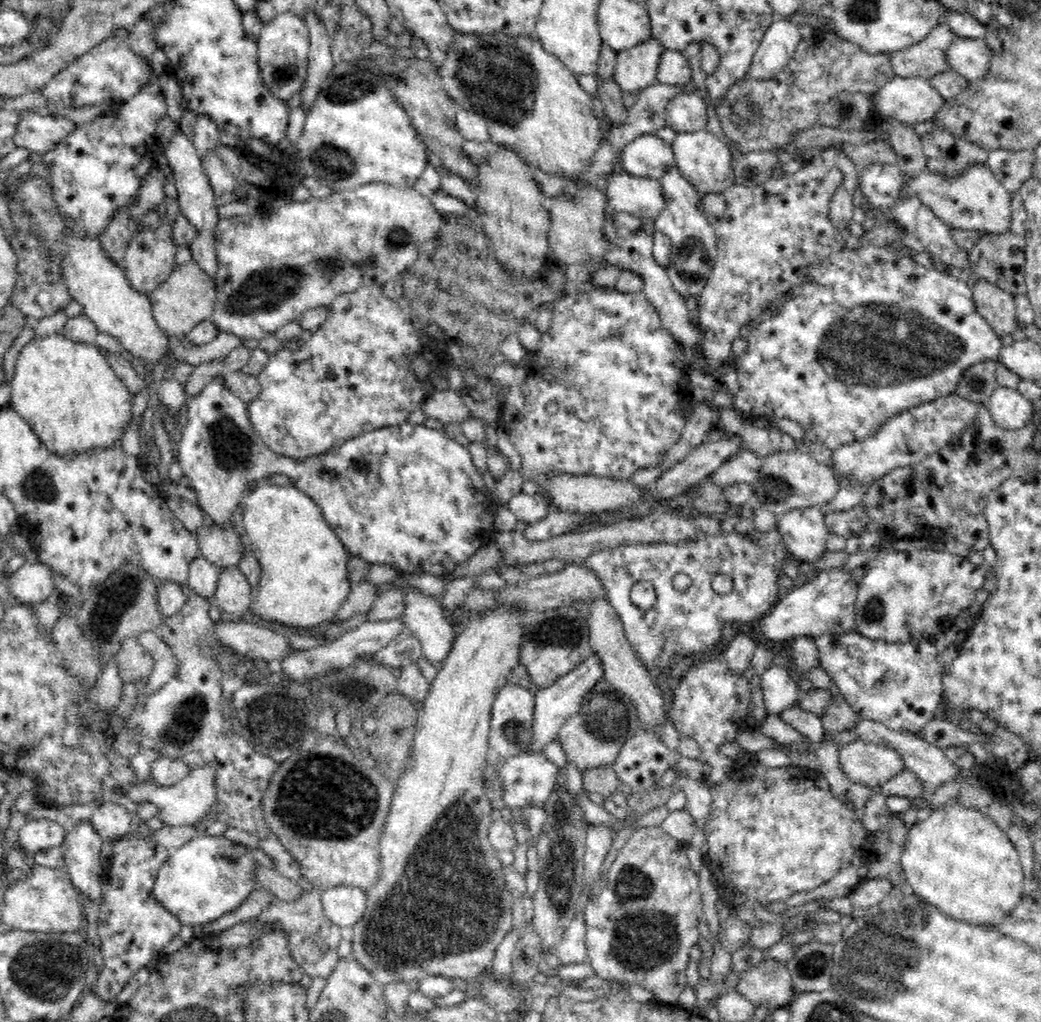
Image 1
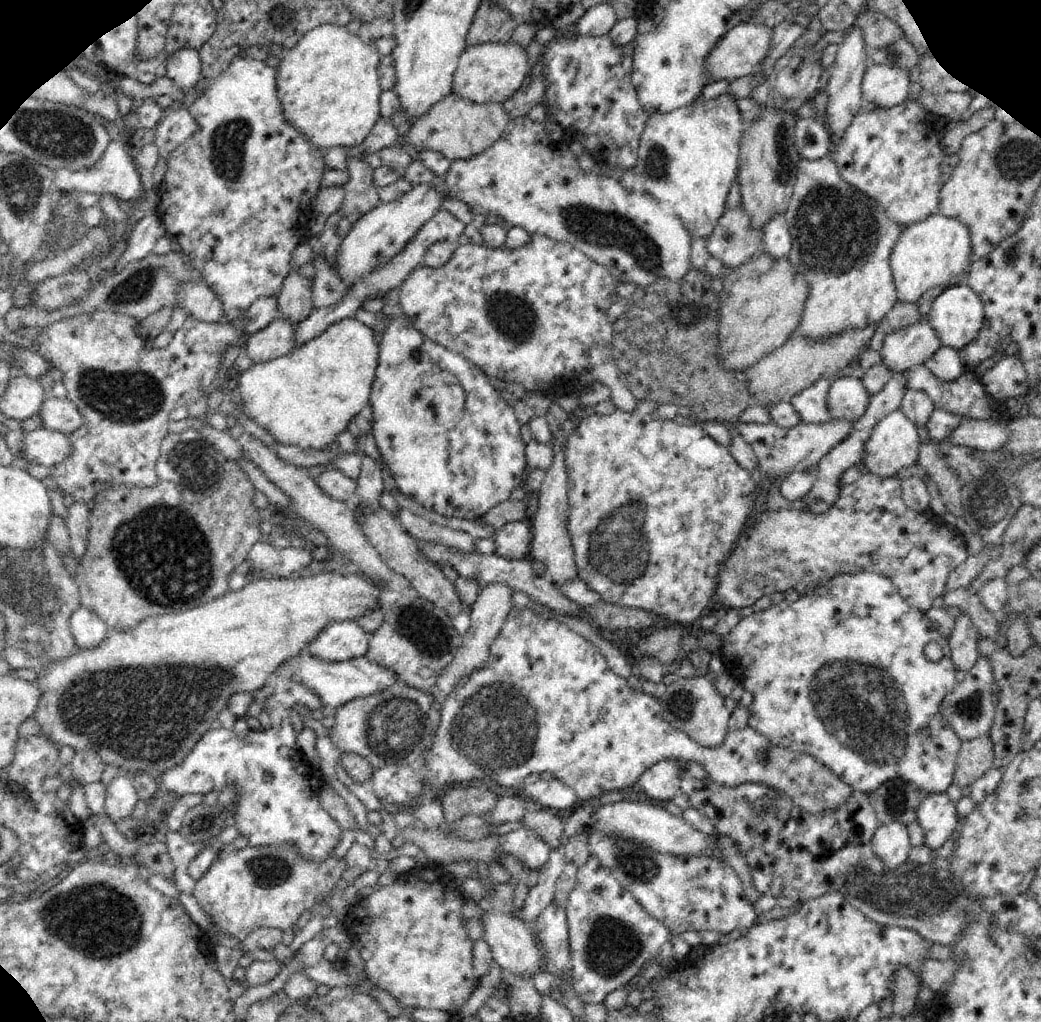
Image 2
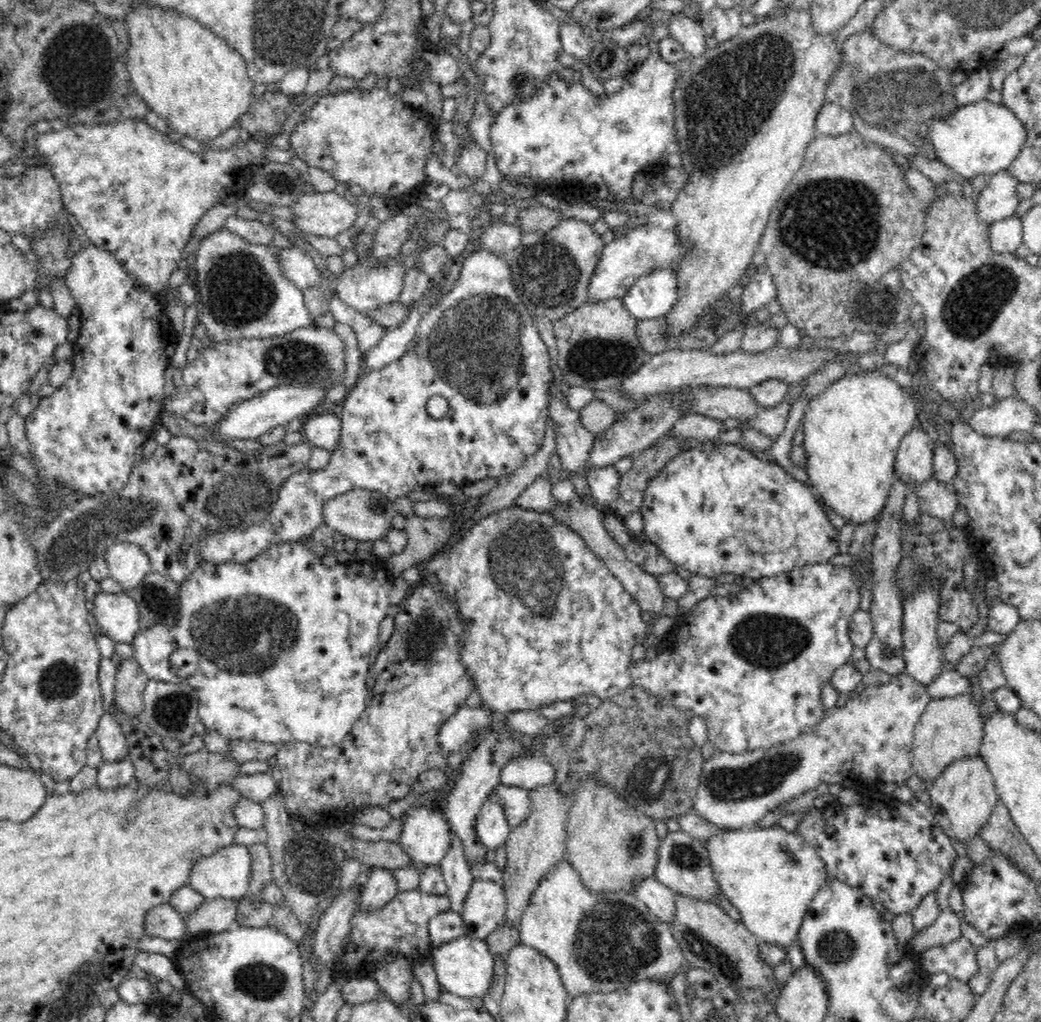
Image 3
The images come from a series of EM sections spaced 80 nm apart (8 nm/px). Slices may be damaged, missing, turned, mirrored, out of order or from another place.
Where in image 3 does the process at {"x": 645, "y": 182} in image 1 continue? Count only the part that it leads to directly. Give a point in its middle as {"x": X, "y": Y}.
{"x": 516, "y": 801}

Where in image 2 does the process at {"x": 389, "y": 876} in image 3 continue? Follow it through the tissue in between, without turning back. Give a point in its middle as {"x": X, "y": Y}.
{"x": 977, "y": 433}

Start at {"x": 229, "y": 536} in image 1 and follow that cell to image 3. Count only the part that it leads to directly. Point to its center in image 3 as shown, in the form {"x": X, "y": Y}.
{"x": 938, "y": 500}

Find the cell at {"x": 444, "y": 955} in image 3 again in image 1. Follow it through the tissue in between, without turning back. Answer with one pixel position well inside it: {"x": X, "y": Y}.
{"x": 620, "y": 23}

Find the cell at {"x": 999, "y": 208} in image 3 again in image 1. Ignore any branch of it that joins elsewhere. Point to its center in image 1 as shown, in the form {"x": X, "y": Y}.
{"x": 183, "y": 804}

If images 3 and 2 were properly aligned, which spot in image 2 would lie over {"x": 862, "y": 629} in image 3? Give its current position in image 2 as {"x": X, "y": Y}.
{"x": 441, "y": 258}

